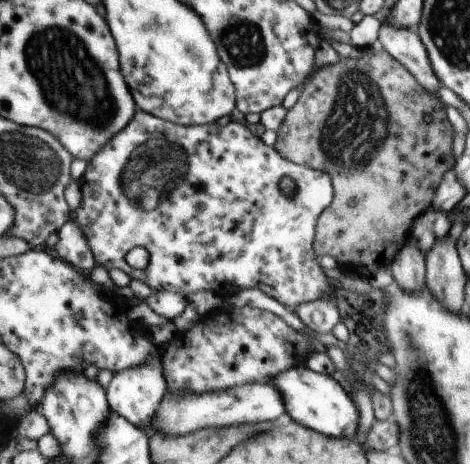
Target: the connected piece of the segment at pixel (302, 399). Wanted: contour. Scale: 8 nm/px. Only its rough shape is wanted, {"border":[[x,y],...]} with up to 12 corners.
{"border":[[276,374],[285,412],[330,438],[356,435],[360,410],[333,375]]}

